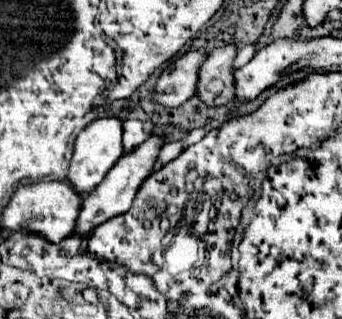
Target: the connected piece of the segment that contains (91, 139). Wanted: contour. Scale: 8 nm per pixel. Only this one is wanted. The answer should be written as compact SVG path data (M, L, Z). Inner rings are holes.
M96 119L92 121L74 143L74 155L70 159L70 167L66 173L66 181L78 187L80 195L88 195L102 179L104 175L116 165L116 161L122 155L122 121L118 119Z

